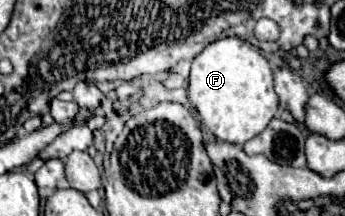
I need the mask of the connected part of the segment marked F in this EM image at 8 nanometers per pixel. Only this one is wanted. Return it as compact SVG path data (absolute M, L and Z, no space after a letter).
M237 36L211 42L193 60L187 94L213 136L233 144L245 144L261 134L279 106L269 62L258 48Z

